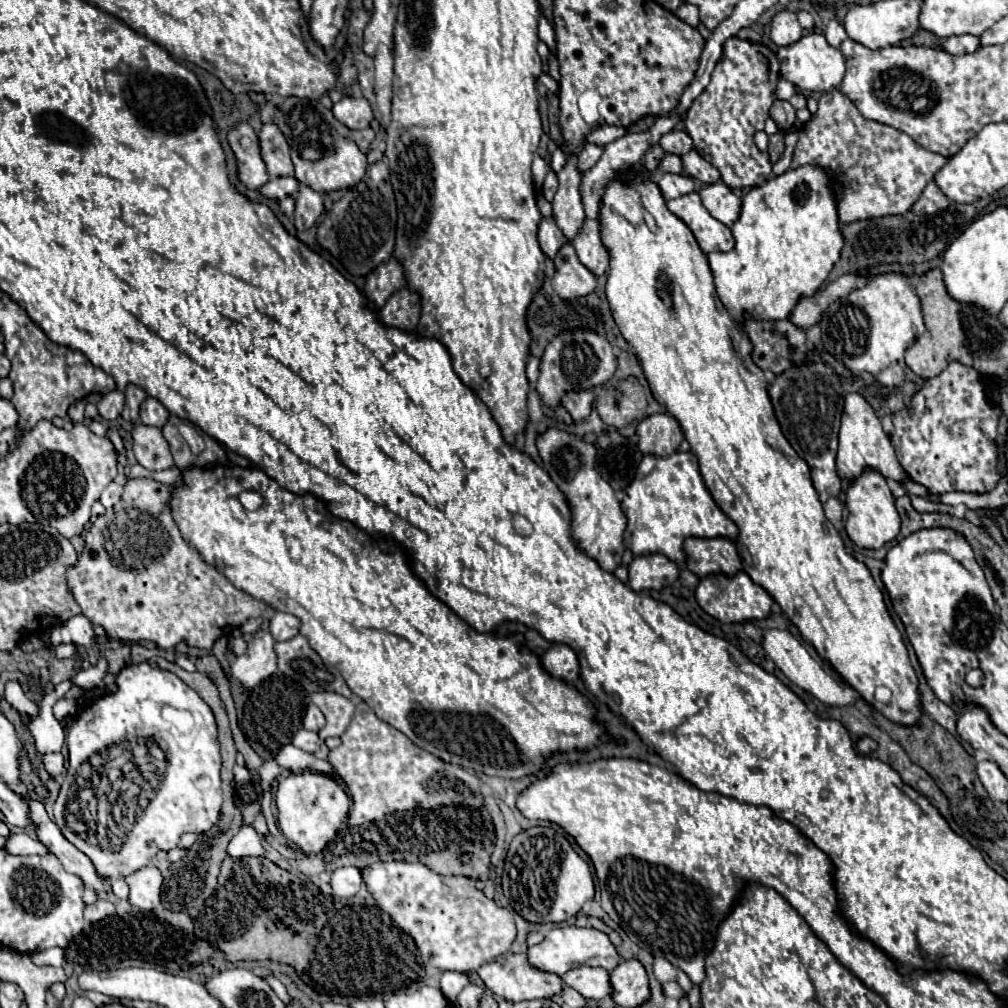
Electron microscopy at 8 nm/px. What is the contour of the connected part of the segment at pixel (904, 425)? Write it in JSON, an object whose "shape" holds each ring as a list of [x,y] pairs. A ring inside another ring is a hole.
{"shape":[[[954,361],[934,379],[934,397],[926,397],[928,385],[930,381],[922,385],[908,407],[892,413],[894,433],[890,439],[906,477],[914,483],[924,485],[932,495],[944,495],[952,491],[990,493],[1002,479],[1002,473],[998,469],[998,421],[1002,417],[1002,407],[990,401],[984,375]]]}

